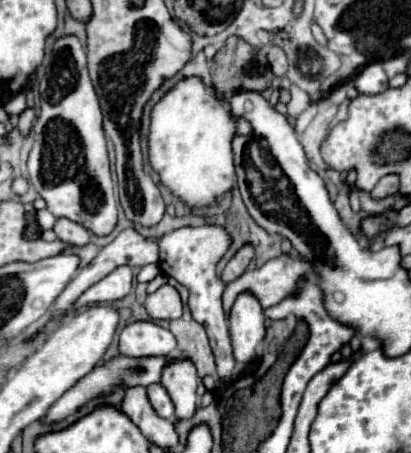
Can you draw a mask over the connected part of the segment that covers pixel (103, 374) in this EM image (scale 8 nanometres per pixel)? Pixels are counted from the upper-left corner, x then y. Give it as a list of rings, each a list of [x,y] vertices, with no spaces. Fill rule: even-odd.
[[[116,357],[112,361],[108,361],[106,365],[100,365],[100,367],[94,367],[88,375],[84,375],[70,391],[66,391],[52,407],[50,411],[46,413],[46,423],[54,423],[54,421],[60,421],[64,419],[66,415],[74,413],[80,405],[84,405],[86,401],[98,397],[98,395],[108,395],[112,391],[112,387],[116,385],[124,385],[124,387],[132,387],[132,385],[152,385],[152,383],[158,383],[160,381],[160,373],[162,373],[162,367],[164,363],[168,361],[168,357],[144,357],[144,359],[134,359],[134,357]]]

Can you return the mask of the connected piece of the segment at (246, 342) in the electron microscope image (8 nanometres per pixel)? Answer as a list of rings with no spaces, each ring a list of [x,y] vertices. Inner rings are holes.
[[[250,291],[238,293],[228,319],[236,361],[250,363],[254,359],[256,347],[266,335],[264,321],[266,317],[258,297],[254,297]]]

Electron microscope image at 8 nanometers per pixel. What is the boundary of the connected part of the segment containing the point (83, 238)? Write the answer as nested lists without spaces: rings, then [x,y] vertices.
[[[58,219],[54,225],[54,233],[70,247],[86,247],[90,243],[90,231],[70,219]]]

